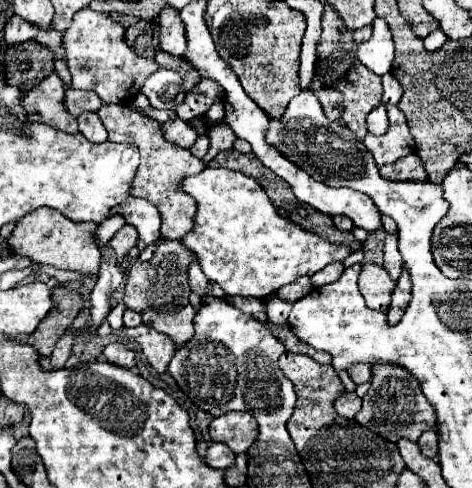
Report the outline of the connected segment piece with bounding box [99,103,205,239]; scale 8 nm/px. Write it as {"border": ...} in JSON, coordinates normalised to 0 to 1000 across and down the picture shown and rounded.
{"border":[[[214,215],[210,223],[210,244],[218,248],[231,289],[244,293],[286,293],[299,314],[299,338],[290,346],[278,395],[286,404],[311,408],[324,416],[345,449],[345,490],[383,490],[396,473],[405,473],[409,445],[413,445],[413,412],[396,404],[396,395],[379,395],[379,363],[392,359],[413,359],[434,346],[434,334],[417,322],[409,322],[396,305],[379,305],[375,297],[358,297],[358,289],[345,281],[337,252],[303,240],[290,227],[278,227],[261,215]]]}

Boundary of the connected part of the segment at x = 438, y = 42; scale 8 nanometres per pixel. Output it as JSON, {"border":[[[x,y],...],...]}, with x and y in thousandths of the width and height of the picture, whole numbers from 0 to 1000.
{"border":[[[926,59],[922,68],[913,68],[913,76],[900,76],[900,80],[896,80],[905,105],[930,105],[943,84],[947,84],[947,76],[934,68],[934,59]]]}

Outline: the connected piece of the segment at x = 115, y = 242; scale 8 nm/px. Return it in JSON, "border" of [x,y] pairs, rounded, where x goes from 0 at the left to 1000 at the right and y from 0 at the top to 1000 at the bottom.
{"border":[[[265,461],[244,477],[244,486],[231,494],[231,502],[244,514],[248,531],[256,531],[256,527],[265,527],[273,518],[278,506],[290,502],[290,473],[278,461]]]}

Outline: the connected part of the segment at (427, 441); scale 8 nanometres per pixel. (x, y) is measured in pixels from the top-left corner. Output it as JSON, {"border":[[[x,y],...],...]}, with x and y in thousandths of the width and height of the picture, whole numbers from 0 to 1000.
{"border":[[[913,879],[905,887],[896,887],[896,895],[883,904],[888,908],[888,920],[900,936],[909,941],[922,941],[926,936],[926,904],[930,904],[930,891],[926,891],[926,879]]]}

